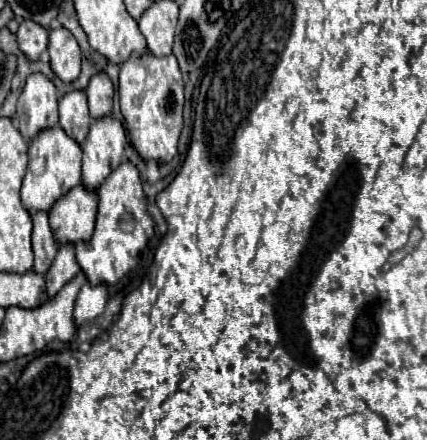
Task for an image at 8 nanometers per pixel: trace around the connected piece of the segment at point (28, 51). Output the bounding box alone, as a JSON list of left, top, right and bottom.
[16,20,48,60]

